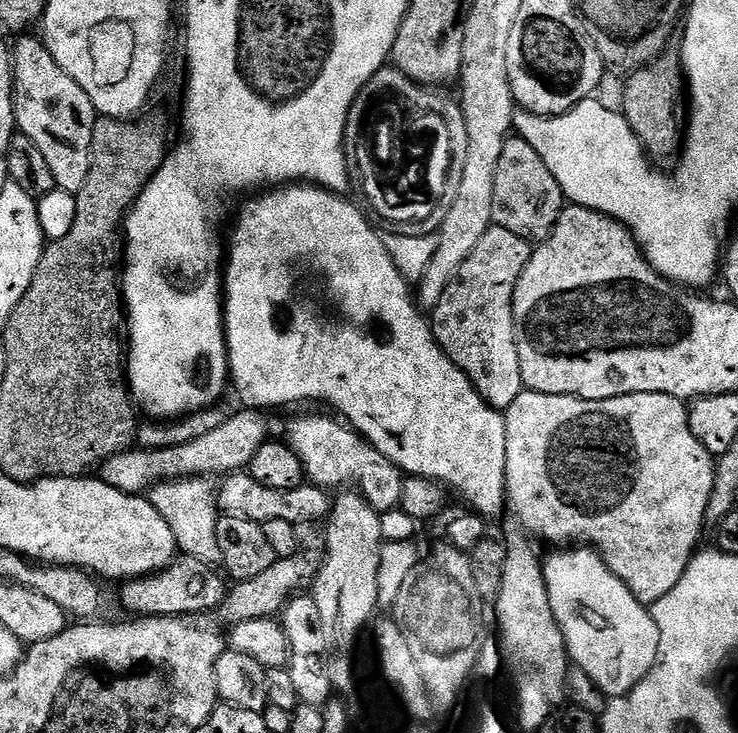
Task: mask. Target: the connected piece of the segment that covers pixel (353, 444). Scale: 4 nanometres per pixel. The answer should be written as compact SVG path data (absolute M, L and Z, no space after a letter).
M304 416L301 420L290 421L284 436L288 447L298 454L305 477L315 487L333 490L351 486L379 513L388 512L399 505L405 481L400 468L347 423L339 424L328 416Z

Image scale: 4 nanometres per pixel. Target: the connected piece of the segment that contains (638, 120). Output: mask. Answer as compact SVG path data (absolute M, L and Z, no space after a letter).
M660 67L640 68L627 77L622 109L624 121L653 161L675 157L682 144L681 133L676 133L676 103L680 100L680 92L682 96L682 72L679 67Z

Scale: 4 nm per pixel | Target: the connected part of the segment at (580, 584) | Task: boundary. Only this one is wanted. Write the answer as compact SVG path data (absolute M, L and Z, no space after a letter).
M568 546L556 550L553 556L543 557L544 585L548 591L548 605L556 619L556 627L564 635L571 663L585 671L608 698L632 692L646 678L660 656L660 635L651 611L630 594L628 587L606 566L595 548Z

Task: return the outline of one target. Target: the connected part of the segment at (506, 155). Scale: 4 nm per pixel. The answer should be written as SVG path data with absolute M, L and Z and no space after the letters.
M519 138L505 140L502 158L498 158L498 168L494 170L493 225L518 234L523 240L539 242L550 235L565 207L564 192L554 174L550 174L546 162L542 162L538 150Z

